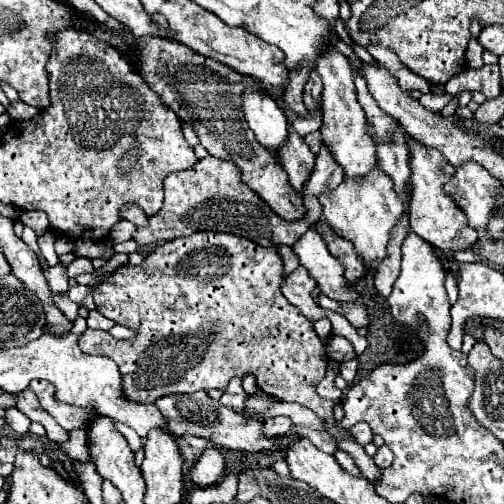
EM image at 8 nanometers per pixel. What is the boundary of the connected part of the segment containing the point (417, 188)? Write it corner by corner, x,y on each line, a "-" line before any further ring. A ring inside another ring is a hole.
406,136
408,138
408,148
412,152
412,162
410,162
410,168
412,168
412,194
410,194
410,228
422,236
424,240
428,240
434,248
440,248
440,250
466,250
466,248
472,248
476,244
476,234
474,230
466,224
466,216
462,216
462,210
442,192
442,176
438,176
438,168
442,168
442,162
446,164
446,160
442,160
438,156
438,152
434,152
434,148
426,148
424,144
416,142
414,138

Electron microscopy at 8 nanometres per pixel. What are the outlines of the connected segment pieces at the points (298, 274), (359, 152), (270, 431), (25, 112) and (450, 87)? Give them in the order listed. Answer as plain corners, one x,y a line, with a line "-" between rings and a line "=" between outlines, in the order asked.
298,266
290,276
284,278
282,282
282,294
286,296
286,300
290,304
294,304
296,308
300,308
300,312
308,318
308,320
320,320
324,318
324,312
312,298
312,290
316,288
316,280
308,274
308,270
304,266
=
326,48
322,56
318,56
316,70
324,82
322,90
324,122
320,128
324,142
330,146
334,160
338,160
338,164
344,168
344,176
348,178
366,176
366,172
372,172
376,168
376,146
366,134
366,114
354,94
354,72
346,56
342,56
336,48
=
274,416
264,422
266,436
284,436
290,432
290,428
292,428
292,424
290,424
290,418
286,418
286,416
=
20,100
18,102
10,102
6,112
10,114
12,120
32,120
38,114
36,108
32,108
32,106
28,106
28,104
20,102
=
482,66
480,70
468,68
466,72
452,77
445,84
446,92
457,95
468,90
471,92
479,91
486,94
486,98
494,98
500,94
502,84
500,84
500,66

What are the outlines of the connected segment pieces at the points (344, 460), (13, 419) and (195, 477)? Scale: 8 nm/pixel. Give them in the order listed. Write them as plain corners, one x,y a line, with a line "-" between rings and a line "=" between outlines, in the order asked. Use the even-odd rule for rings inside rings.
336,452
336,454
334,454
334,458
338,460
338,464
340,464
346,472
350,472
352,476
360,476
358,466
354,464
354,458
352,458
348,452
=
10,406
10,408
6,408
6,416
4,418
6,418
6,424
18,434
18,440
28,436
28,426
30,426
28,416
24,416
20,410
=
208,442
190,470
190,478
198,488
216,486
226,472
226,460
222,450
218,450
212,442

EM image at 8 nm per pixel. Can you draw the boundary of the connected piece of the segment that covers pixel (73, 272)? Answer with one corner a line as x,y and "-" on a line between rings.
76,258
70,266
68,266
68,276
74,278
74,276
80,276
80,274
90,274
94,272
94,266
92,266
92,260
90,258

